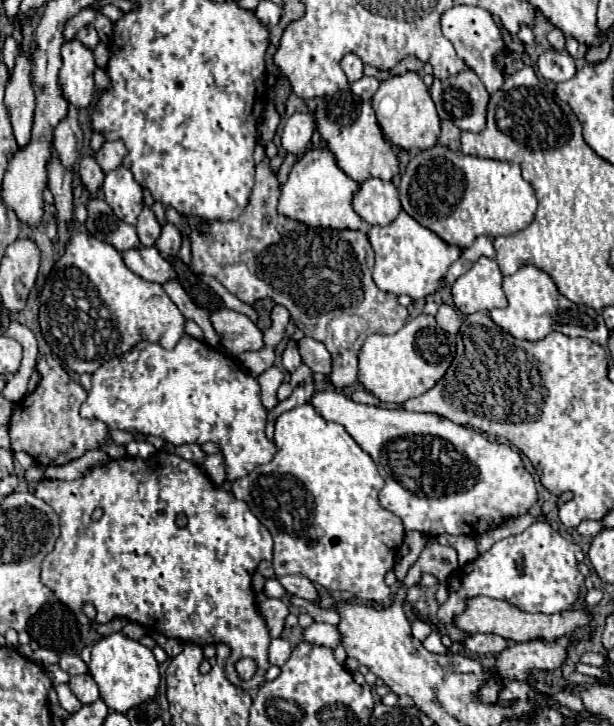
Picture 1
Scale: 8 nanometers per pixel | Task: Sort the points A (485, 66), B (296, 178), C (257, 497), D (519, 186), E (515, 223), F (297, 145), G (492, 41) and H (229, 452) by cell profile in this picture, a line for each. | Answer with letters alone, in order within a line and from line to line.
A G
B
C
D E
F
H

